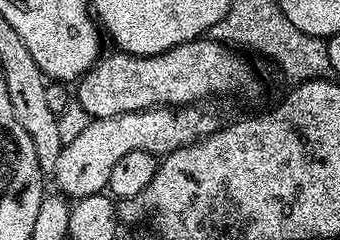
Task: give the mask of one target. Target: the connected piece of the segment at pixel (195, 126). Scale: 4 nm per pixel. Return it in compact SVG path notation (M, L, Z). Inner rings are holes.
M163 106L116 114L112 118L92 118L83 132L72 138L72 142L62 145L52 180L63 188L61 191L67 197L97 196L109 185L112 166L116 166L124 154L142 148L162 158L217 132L220 127L217 114L210 108L202 107L206 106Z

